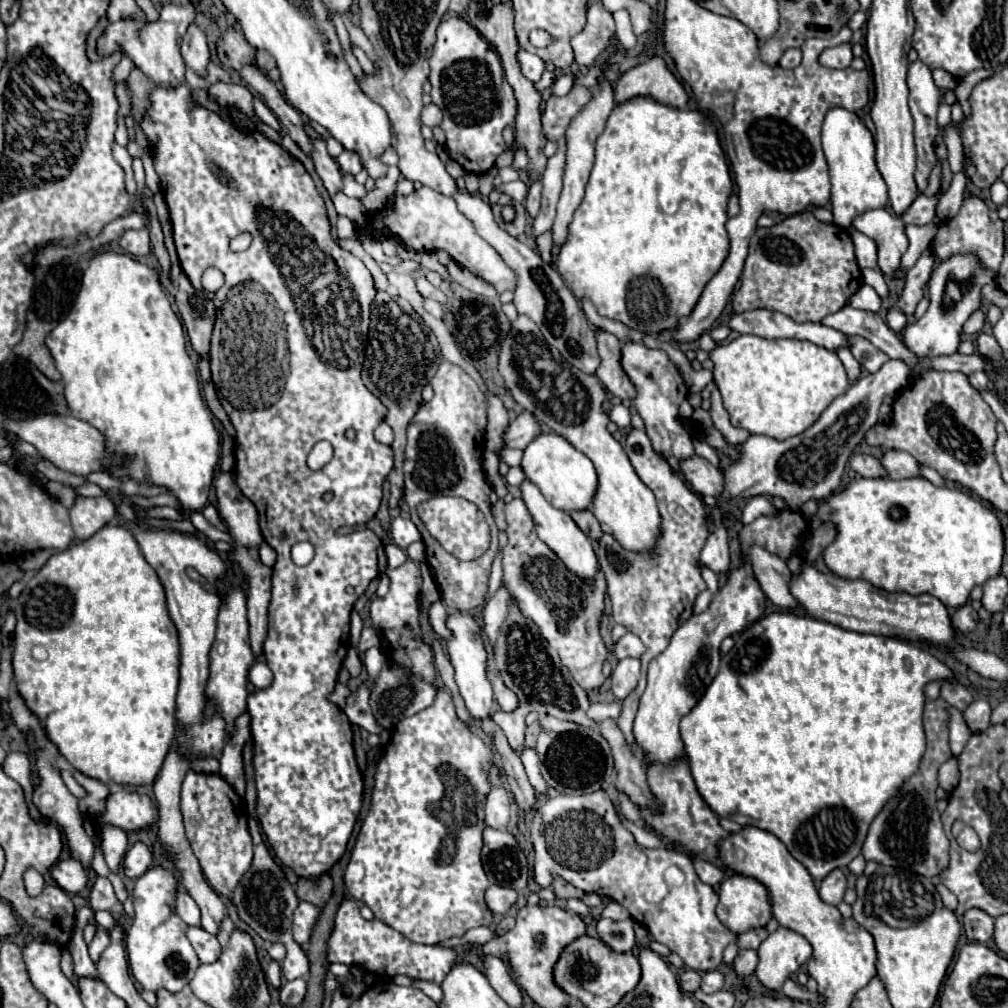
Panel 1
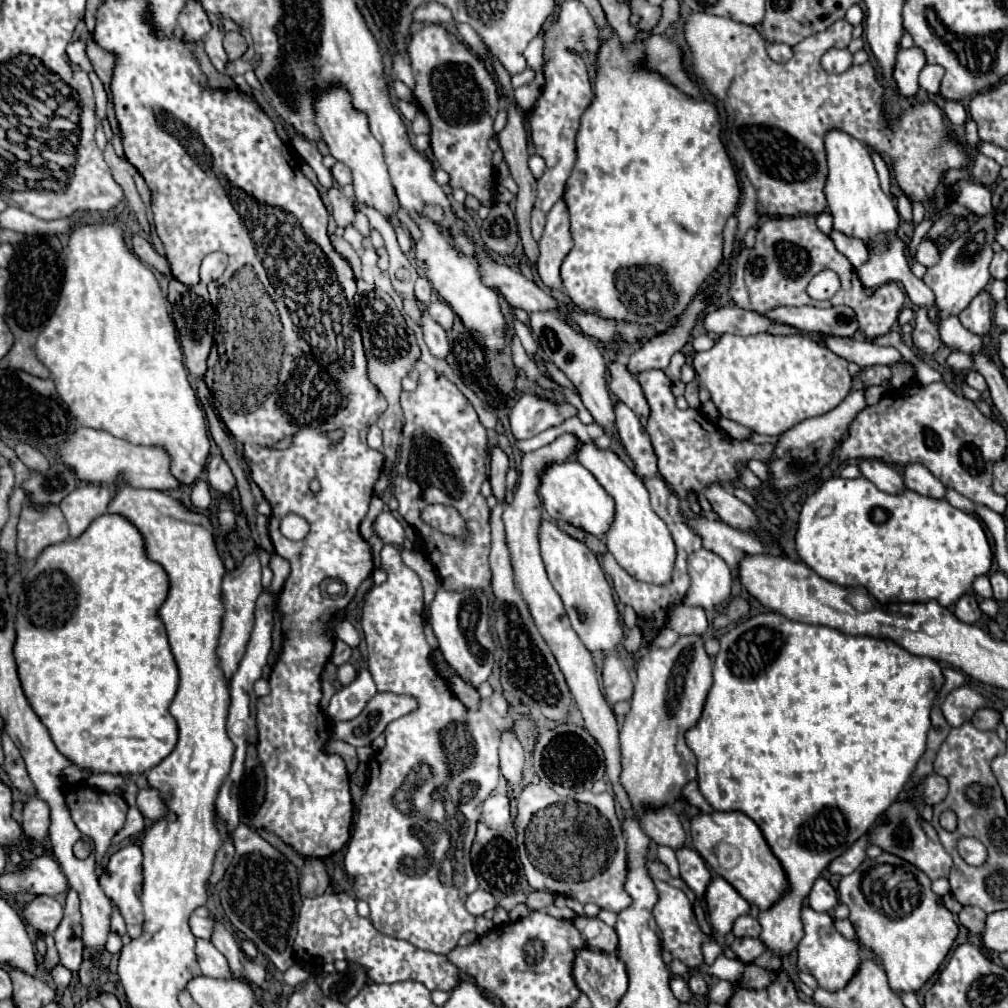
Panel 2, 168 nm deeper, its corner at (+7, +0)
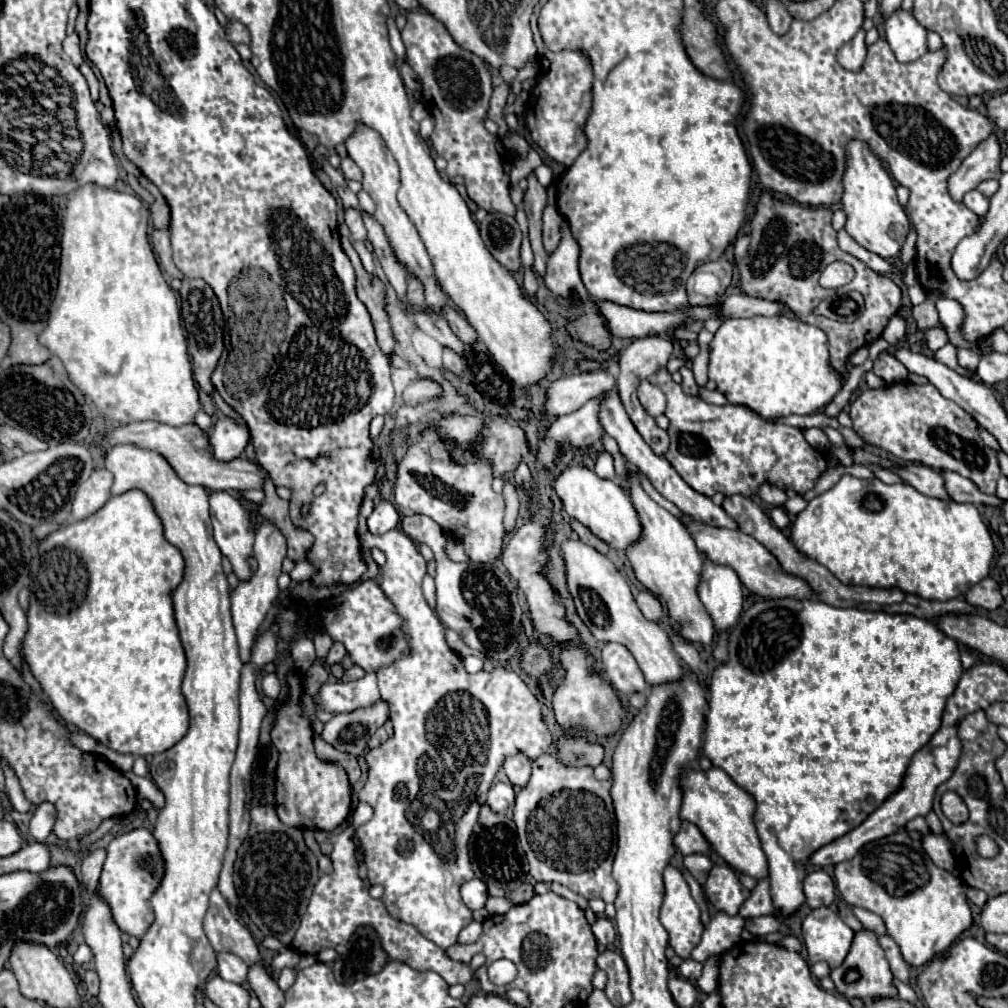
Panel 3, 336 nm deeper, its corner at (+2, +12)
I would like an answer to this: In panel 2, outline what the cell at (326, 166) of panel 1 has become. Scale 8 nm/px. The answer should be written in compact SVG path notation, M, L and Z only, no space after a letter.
M333 184L333 186L327 190L327 200L329 200L329 204L331 204L331 214L333 214L335 222L337 222L337 226L345 228L347 224L353 222L355 210L353 210L351 202L341 194L341 190L339 190L337 184Z

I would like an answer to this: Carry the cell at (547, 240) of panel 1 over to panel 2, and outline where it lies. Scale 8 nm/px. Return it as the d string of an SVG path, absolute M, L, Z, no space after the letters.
M485 48L487 54L491 56L493 60L493 70L495 70L495 76L497 76L497 82L501 84L503 88L503 100L507 104L507 126L503 128L503 132L499 134L499 146L503 150L503 156L505 156L505 162L509 164L509 170L511 170L511 176L513 180L517 182L519 186L519 192L517 192L517 202L515 202L515 218L517 218L517 228L519 228L519 238L523 242L523 248L525 248L525 256L529 258L529 262L533 264L539 256L539 248L537 248L537 242L533 240L531 236L531 228L529 228L529 214L531 214L531 208L533 208L533 202L535 202L535 196L537 196L537 182L527 166L527 160L529 160L529 152L527 152L527 132L525 132L525 122L523 122L523 114L519 112L517 108L517 102L513 98L513 86L511 86L511 74L505 70L505 66L501 66L499 58L495 58L491 54L489 48Z

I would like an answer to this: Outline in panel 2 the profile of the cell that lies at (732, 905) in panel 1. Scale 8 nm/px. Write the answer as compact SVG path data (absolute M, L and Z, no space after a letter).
M717 876L707 886L705 910L707 910L707 920L713 932L725 936L731 932L733 922L739 916L749 914L751 906L725 878Z

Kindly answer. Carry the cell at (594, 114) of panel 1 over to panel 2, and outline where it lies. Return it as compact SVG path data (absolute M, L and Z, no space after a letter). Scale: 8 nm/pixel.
M559 198L547 212L547 224L539 240L541 254L537 260L537 272L545 286L561 288L559 266L571 248L573 238L569 232L569 208L565 204L565 198Z

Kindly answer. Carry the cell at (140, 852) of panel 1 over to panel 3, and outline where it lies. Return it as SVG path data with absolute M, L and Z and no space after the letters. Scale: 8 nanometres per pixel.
M136 828L118 834L108 844L106 850L108 858L100 876L98 894L110 906L112 920L120 928L120 932L142 938L154 922L154 910L150 906L150 898L158 888L158 882L162 882L164 874L164 862L162 862L162 852L158 850L158 842L146 828Z

